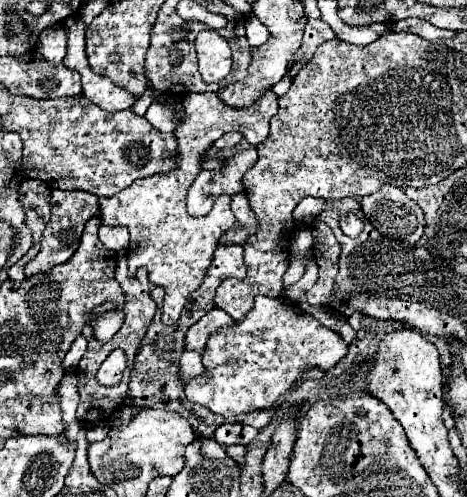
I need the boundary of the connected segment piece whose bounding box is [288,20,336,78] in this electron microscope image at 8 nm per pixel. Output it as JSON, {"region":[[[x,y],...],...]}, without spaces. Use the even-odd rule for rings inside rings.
{"region":[[[308,20],[306,24],[306,30],[304,30],[304,40],[302,40],[302,46],[300,50],[294,54],[292,62],[290,62],[290,68],[288,68],[288,74],[294,78],[306,62],[310,62],[310,58],[314,56],[314,50],[326,42],[326,40],[332,40],[336,38],[334,30],[324,22],[324,20]]]}

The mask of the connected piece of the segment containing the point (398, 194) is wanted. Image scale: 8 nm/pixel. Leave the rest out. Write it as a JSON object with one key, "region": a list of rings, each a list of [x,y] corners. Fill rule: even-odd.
{"region":[[[382,186],[378,192],[364,196],[364,216],[378,228],[386,232],[392,240],[406,240],[406,244],[416,244],[424,232],[424,212],[410,200],[398,186]]]}

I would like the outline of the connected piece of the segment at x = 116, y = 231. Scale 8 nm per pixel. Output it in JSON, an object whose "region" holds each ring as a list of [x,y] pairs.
{"region":[[[102,224],[100,226],[100,232],[98,232],[102,244],[108,250],[114,250],[114,252],[124,250],[124,244],[130,240],[128,234],[130,232],[126,232],[126,228],[122,228],[122,226],[106,226],[106,224]]]}

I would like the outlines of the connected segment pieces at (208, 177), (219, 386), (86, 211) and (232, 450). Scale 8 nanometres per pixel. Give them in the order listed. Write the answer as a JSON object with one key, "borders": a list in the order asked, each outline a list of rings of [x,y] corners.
{"borders":[[[[248,148],[232,158],[228,158],[226,168],[214,172],[214,170],[202,170],[200,176],[192,182],[186,196],[186,210],[190,216],[204,216],[212,206],[214,200],[222,194],[234,196],[238,192],[244,192],[244,172],[252,168],[258,160],[256,148]]],[[[256,296],[254,308],[244,320],[236,322],[228,330],[220,330],[210,336],[210,342],[206,344],[202,352],[202,364],[208,368],[208,374],[194,378],[190,384],[186,384],[184,390],[186,390],[188,400],[200,406],[206,406],[214,414],[232,418],[232,416],[272,408],[278,396],[282,396],[284,392],[290,392],[296,386],[304,370],[310,370],[312,366],[316,366],[318,370],[326,372],[346,354],[348,354],[348,344],[342,340],[342,336],[330,328],[324,328],[314,316],[306,314],[296,302],[282,300],[282,298]]],[[[52,190],[50,192],[50,208],[52,208],[52,218],[46,224],[46,230],[42,234],[40,242],[40,252],[26,264],[26,276],[34,276],[40,272],[48,272],[58,264],[64,264],[66,260],[72,258],[80,244],[80,236],[84,230],[84,224],[88,222],[90,216],[100,214],[98,210],[98,198],[92,196],[90,192],[66,192],[66,190]]],[[[232,444],[232,446],[226,446],[226,452],[228,452],[228,456],[230,456],[240,468],[246,468],[246,462],[244,462],[246,446],[242,446],[242,444]]]]}

